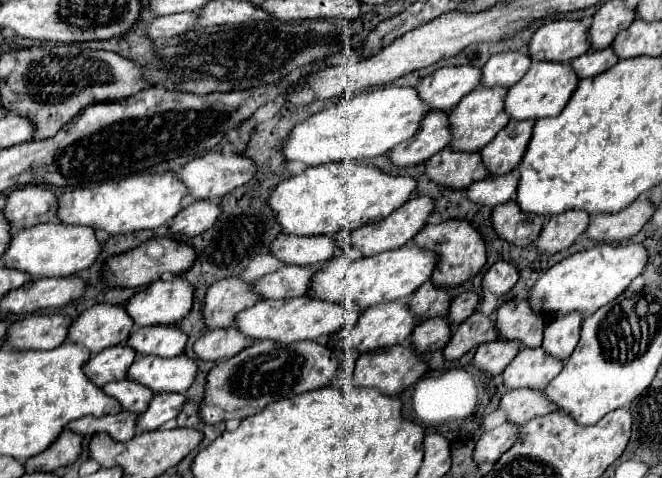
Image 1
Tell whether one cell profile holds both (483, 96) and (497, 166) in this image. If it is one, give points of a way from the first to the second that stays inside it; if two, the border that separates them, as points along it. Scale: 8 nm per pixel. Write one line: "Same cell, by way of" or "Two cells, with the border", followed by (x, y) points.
Two cells, with the border (480, 152), (508, 125), (511, 118)

